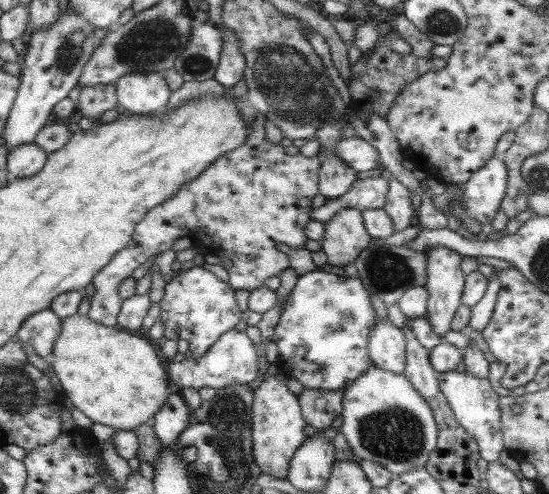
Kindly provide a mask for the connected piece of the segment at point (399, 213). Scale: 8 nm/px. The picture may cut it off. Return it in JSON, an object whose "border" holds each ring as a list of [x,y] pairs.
{"border":[[[387,176],[388,193],[382,208],[395,224],[395,232],[401,231],[416,221],[417,211],[411,204],[411,191],[395,177]]]}

